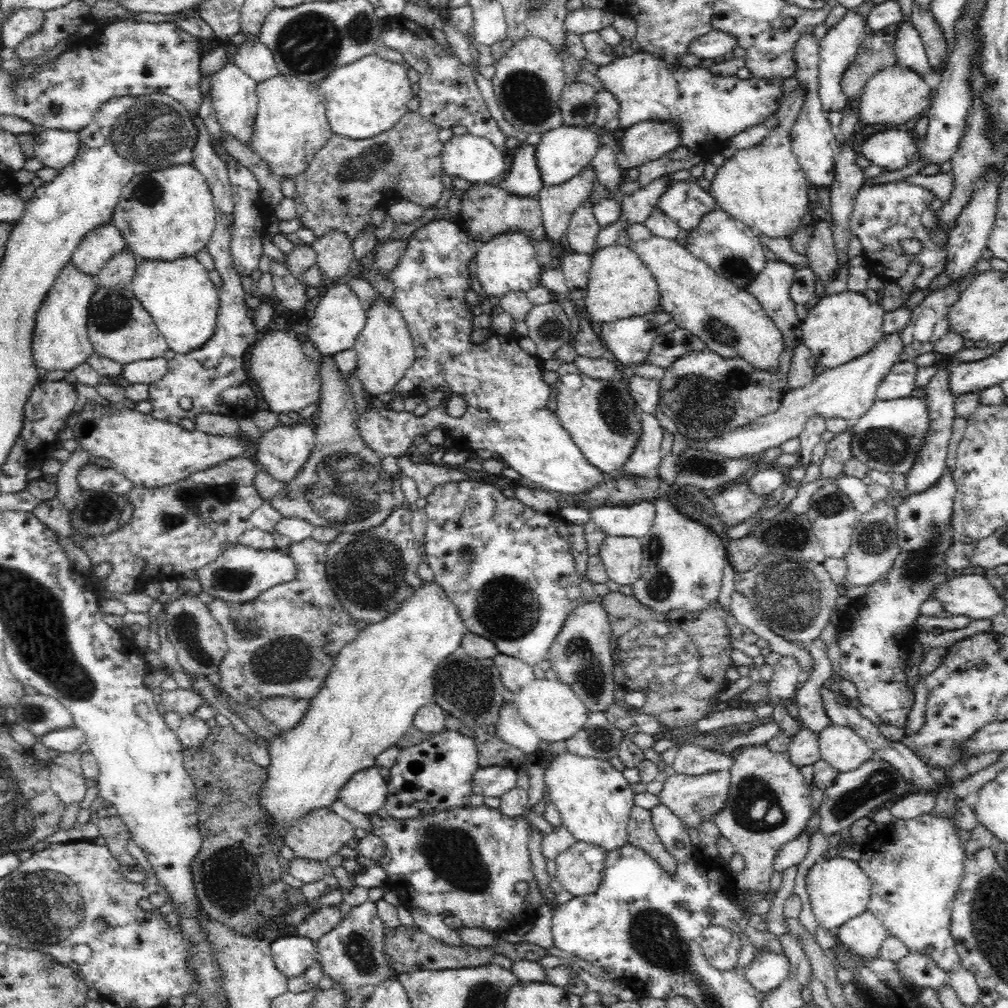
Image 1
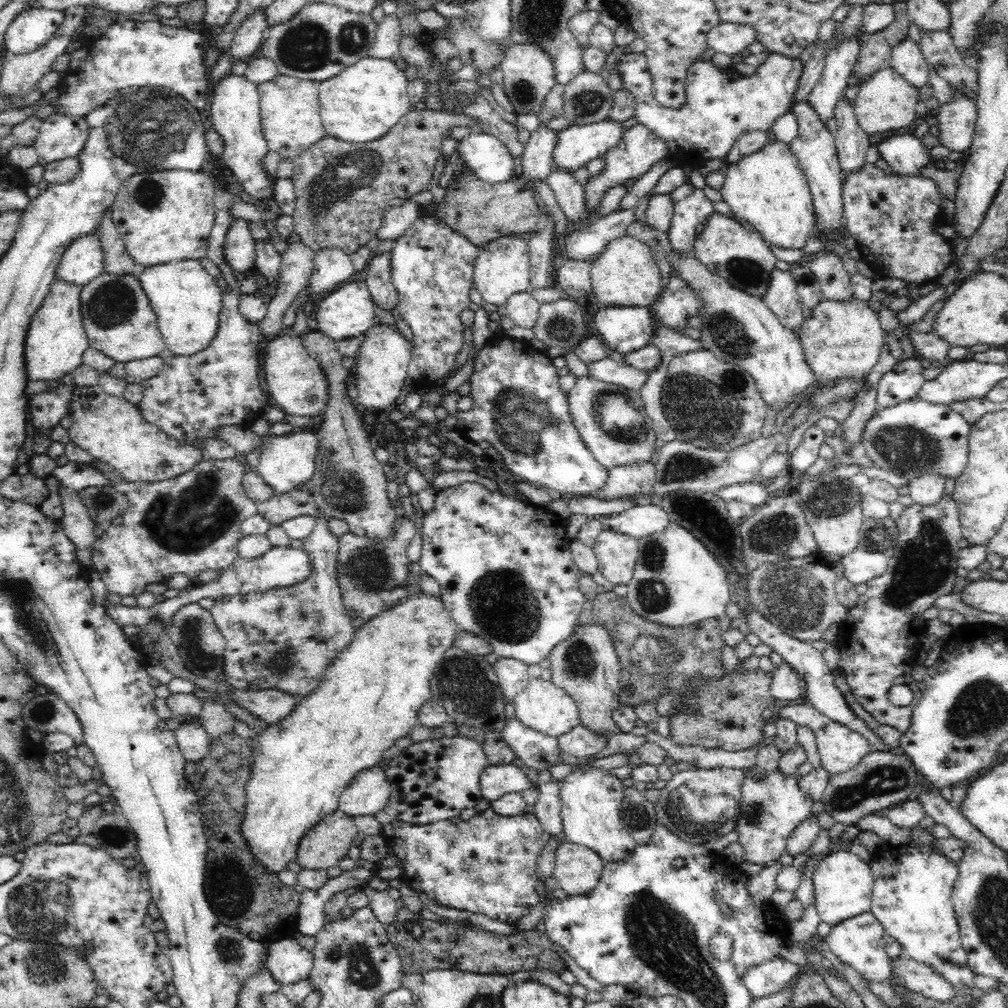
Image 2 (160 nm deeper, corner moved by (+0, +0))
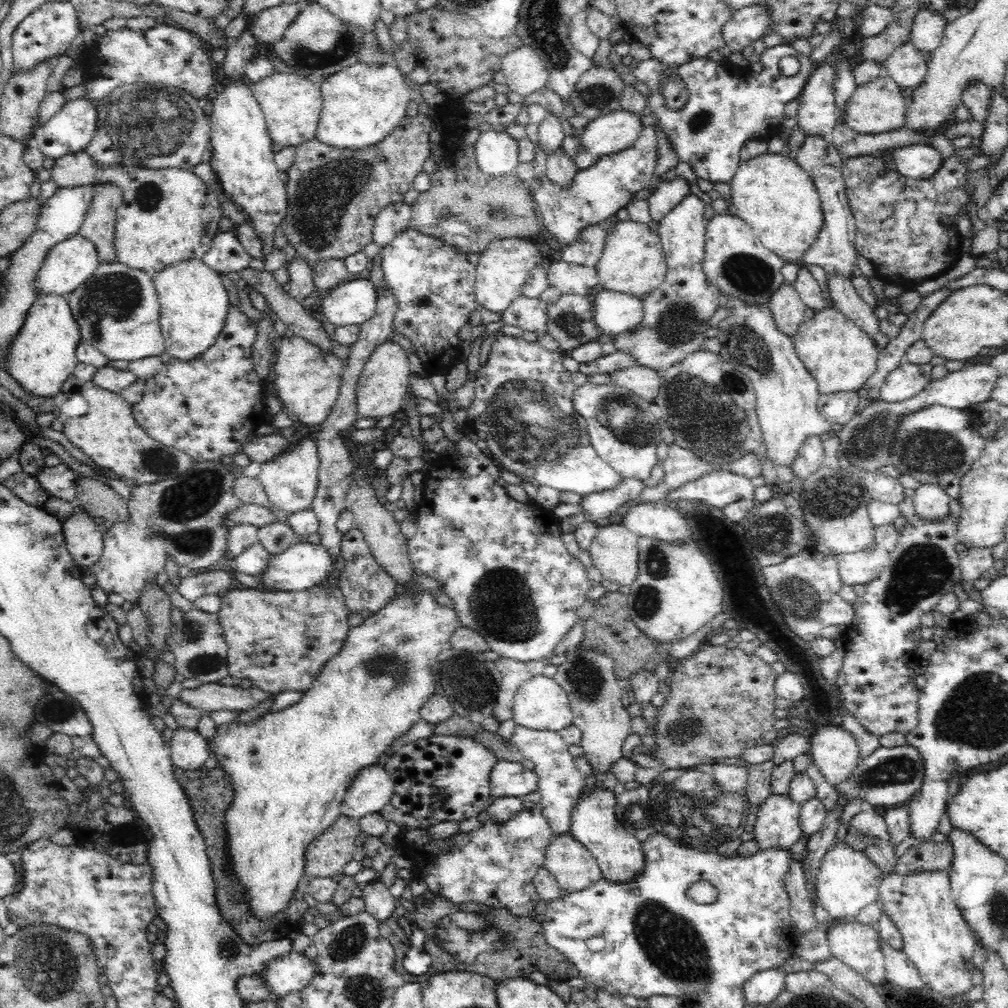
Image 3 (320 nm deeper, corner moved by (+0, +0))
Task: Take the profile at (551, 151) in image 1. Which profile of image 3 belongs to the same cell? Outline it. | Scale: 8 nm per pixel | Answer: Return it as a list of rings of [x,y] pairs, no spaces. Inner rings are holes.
[[[620,109],[604,113],[584,127],[578,147],[586,149],[594,158],[630,148],[640,136],[644,124],[640,114]]]

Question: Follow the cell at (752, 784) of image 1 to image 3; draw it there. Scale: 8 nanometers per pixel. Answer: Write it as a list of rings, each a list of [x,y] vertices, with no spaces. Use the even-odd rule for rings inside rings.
[[[770,794],[756,812],[752,835],[758,847],[789,849],[802,838],[799,816],[801,804],[787,794]]]

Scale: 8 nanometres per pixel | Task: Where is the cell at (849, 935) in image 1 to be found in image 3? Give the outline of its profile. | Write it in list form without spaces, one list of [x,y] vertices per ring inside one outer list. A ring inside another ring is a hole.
[[[843,920],[826,932],[831,957],[844,962],[873,985],[886,980],[882,939],[876,926]]]

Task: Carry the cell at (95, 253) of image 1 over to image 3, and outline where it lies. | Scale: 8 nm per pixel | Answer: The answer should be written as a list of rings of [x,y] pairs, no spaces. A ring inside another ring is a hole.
[[[74,235],[68,240],[52,245],[35,278],[35,289],[38,295],[68,295],[74,292],[95,270],[101,262],[97,259],[95,244],[82,235]]]

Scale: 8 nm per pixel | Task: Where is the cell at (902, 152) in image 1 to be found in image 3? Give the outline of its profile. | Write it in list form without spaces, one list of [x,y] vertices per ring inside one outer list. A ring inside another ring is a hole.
[[[910,144],[900,148],[890,148],[892,161],[902,175],[916,179],[930,178],[943,164],[940,152],[928,144]]]

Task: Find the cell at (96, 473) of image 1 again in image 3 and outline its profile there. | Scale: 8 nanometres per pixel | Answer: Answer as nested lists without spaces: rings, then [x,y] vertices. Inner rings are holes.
[[[61,463],[52,468],[44,467],[34,476],[52,497],[75,502],[78,474]]]

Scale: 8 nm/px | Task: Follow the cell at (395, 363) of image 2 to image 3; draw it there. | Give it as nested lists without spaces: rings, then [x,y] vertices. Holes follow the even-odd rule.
[[[389,339],[374,349],[366,360],[356,389],[356,409],[358,418],[376,418],[389,422],[391,417],[404,410],[404,398],[408,394],[409,378],[408,352],[398,343]]]

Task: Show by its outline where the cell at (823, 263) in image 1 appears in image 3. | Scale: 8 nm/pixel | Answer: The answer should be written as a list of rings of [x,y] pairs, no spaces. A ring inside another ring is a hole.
[[[839,274],[828,276],[829,296],[833,303],[848,320],[855,322],[882,350],[890,339],[880,331],[880,319],[874,315],[874,307],[866,304],[857,293],[850,278]]]

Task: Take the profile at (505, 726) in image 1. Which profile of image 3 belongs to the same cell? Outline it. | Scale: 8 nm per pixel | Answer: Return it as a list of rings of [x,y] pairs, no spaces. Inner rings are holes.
[[[516,726],[511,741],[520,749],[522,756],[534,763],[533,771],[538,775],[537,791],[541,794],[540,809],[548,819],[552,834],[568,833],[572,824],[572,812],[580,800],[585,786],[584,779],[587,776],[576,767],[574,757],[568,751],[568,745],[562,735],[549,730],[532,730]]]

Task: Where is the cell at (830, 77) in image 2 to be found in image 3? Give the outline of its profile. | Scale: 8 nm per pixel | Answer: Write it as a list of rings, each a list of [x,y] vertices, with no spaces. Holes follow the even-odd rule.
[[[831,59],[820,65],[799,94],[797,124],[807,136],[821,136],[826,142],[833,142],[832,132],[839,123],[833,80],[836,67]]]

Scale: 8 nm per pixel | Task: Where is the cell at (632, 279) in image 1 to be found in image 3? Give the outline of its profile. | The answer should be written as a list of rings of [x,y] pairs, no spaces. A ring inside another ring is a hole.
[[[630,219],[617,223],[596,263],[596,275],[602,288],[632,294],[641,299],[664,282],[666,272],[666,255],[658,231],[653,230],[648,223]]]

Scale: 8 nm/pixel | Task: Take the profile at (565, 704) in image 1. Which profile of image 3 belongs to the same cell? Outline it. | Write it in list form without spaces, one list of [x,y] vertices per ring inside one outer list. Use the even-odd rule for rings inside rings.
[[[531,675],[524,681],[513,701],[513,715],[517,726],[531,728],[532,730],[549,730],[560,732],[563,728],[573,724],[573,712],[567,693],[552,678],[544,675]]]

